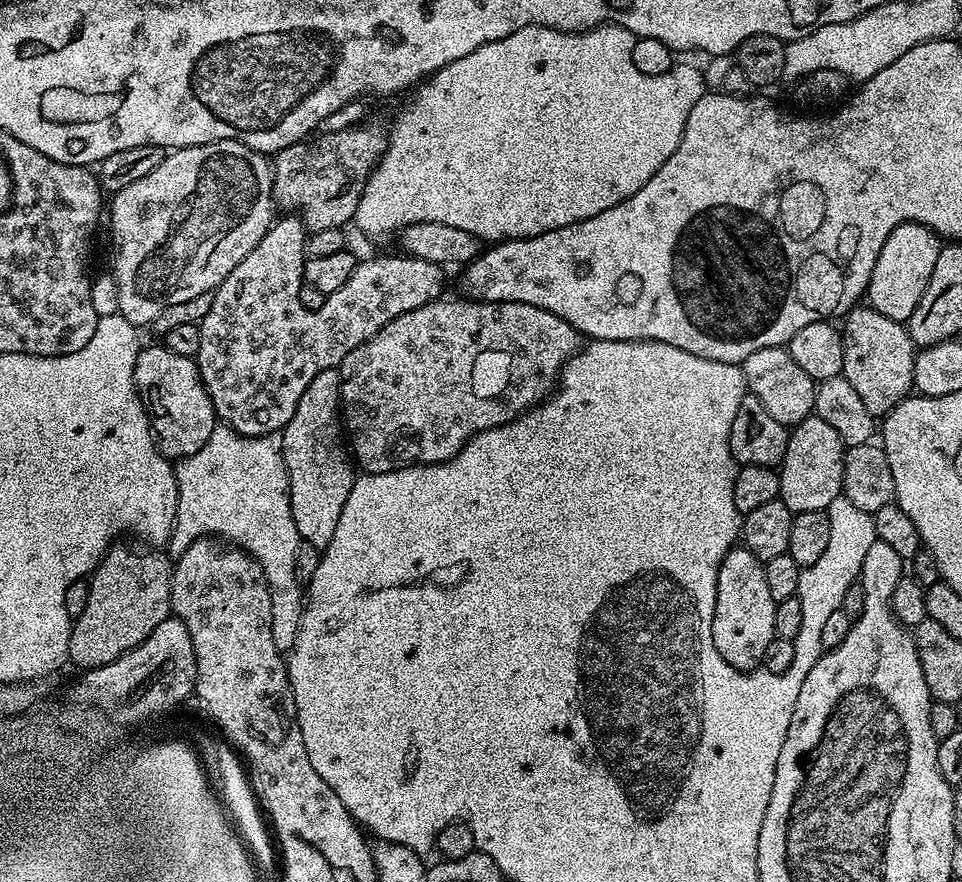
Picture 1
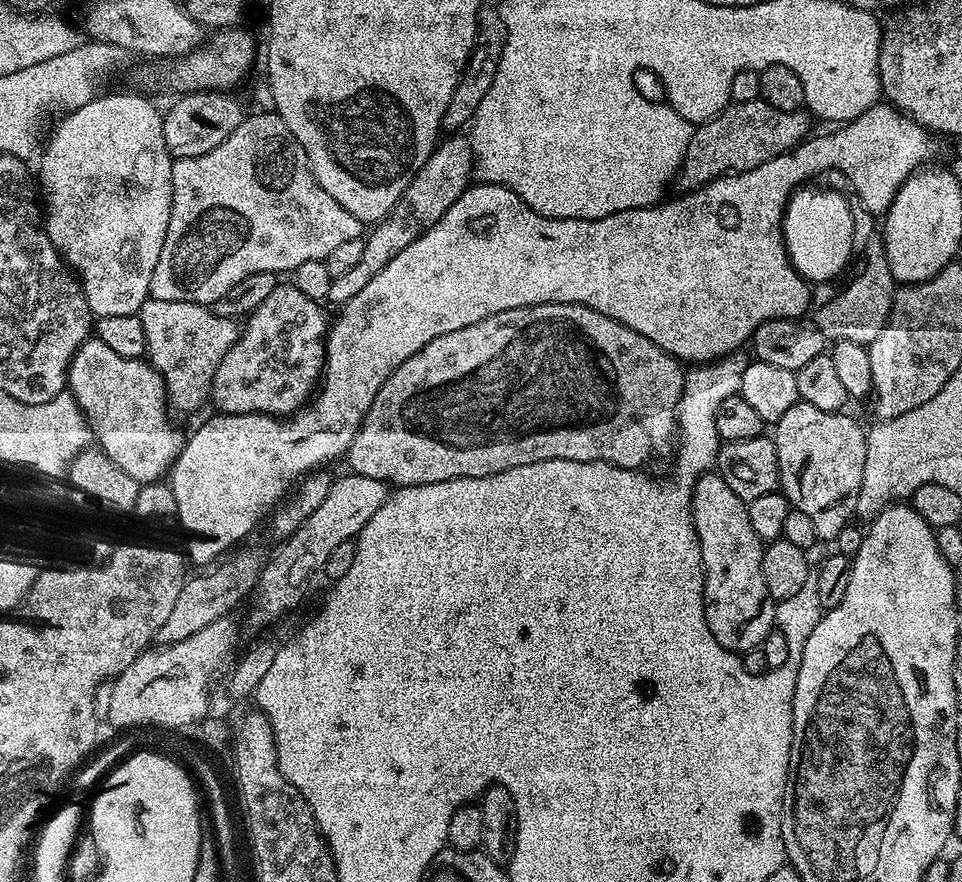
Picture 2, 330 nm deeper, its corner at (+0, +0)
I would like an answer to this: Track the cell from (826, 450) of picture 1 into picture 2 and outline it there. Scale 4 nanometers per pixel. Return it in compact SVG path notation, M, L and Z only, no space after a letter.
M806 403L795 404L790 406L790 410L786 410L786 414L782 414L782 418L774 425L774 439L776 441L776 449L778 450L778 470L780 471L780 486L779 491L783 492L789 505L792 508L802 510L802 514L807 514L810 517L810 522L814 522L814 534L817 541L828 542L835 541L836 535L843 528L849 527L850 521L856 516L856 507L858 506L858 490L862 490L862 470L866 467L866 438L867 431L856 420L851 420L848 414L844 412L827 412L826 410L818 410L814 406Z

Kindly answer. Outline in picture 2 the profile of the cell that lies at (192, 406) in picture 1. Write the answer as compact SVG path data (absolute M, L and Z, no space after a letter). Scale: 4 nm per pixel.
M89 338L70 362L66 388L78 402L88 425L92 427L95 443L106 454L106 458L114 462L114 466L130 474L130 478L134 478L134 482L141 486L163 481L169 475L178 454L184 449L186 436L185 433L172 429L172 420L168 417L168 391L164 388L163 378L151 364L143 359L122 358L122 354L114 354L114 350L110 350L110 346L105 346L101 340Z

